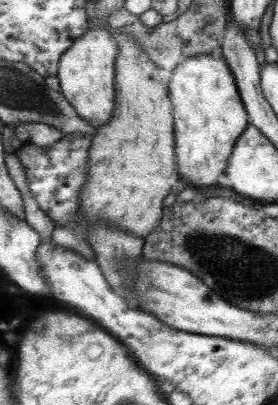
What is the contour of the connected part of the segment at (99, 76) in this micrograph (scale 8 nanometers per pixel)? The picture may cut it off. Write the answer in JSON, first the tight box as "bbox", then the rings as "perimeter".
{"bbox":[56,29,117,128],"perimeter":[[[88,29],[80,38],[74,39],[70,48],[62,53],[58,61],[56,78],[59,82],[59,92],[72,106],[74,112],[84,119],[92,128],[106,124],[115,106],[114,93],[114,57],[117,48],[110,40],[106,29]]]}

